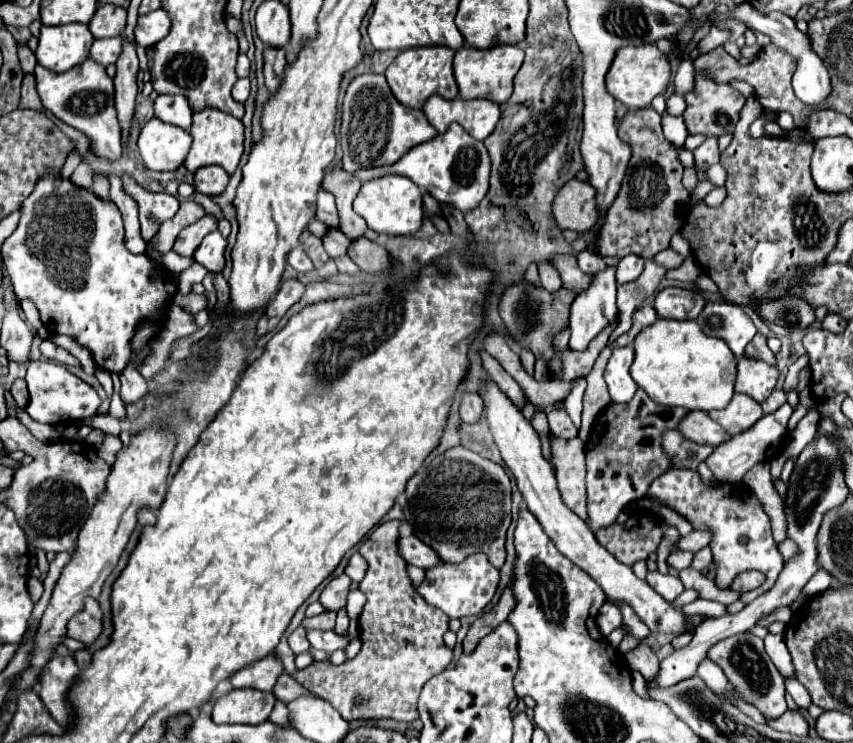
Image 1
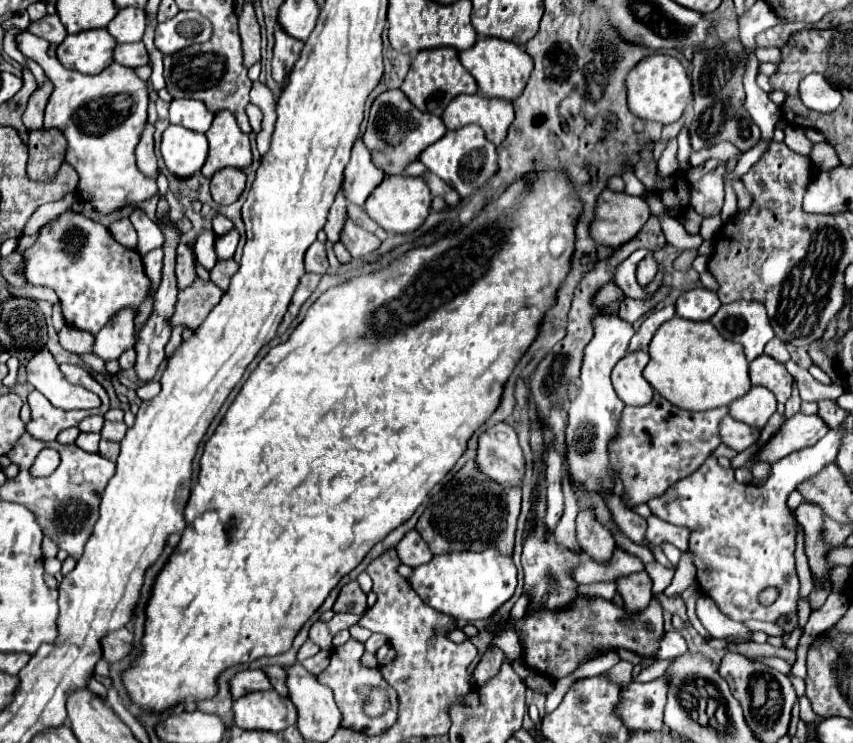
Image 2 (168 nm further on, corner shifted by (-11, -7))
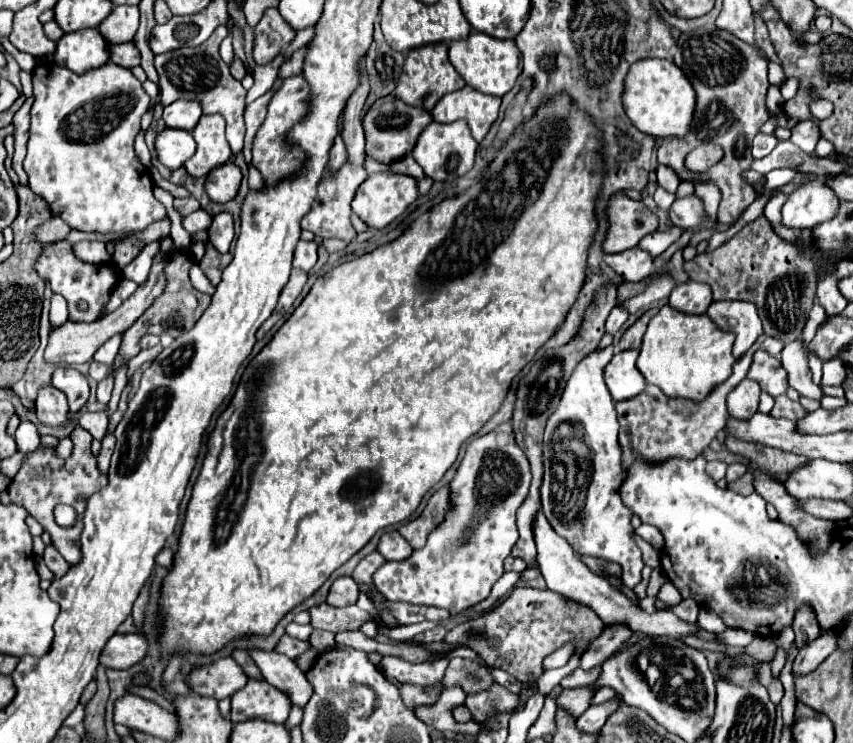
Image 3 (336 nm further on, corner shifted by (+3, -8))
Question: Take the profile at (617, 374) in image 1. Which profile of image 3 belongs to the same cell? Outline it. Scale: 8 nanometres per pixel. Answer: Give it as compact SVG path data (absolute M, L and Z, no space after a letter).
M622 350L614 354L612 362L606 366L604 378L614 400L628 400L646 388L646 380L636 368L638 354L638 350Z

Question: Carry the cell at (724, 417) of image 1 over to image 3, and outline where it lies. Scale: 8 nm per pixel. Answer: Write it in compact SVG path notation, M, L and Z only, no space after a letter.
M746 378L728 394L728 414L738 420L748 420L758 410L760 386L758 382Z

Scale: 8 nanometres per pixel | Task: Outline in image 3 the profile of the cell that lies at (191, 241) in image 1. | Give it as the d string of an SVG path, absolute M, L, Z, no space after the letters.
M160 252L156 258L154 258L154 264L152 264L152 270L150 270L150 276L148 276L148 282L144 286L138 286L138 290L114 312L110 312L108 316L104 318L98 318L90 324L86 322L72 322L68 320L66 324L62 324L58 330L50 332L50 340L48 340L48 346L46 346L46 352L44 352L44 360L50 362L50 364L62 364L62 366L74 366L74 364L86 364L92 360L94 352L108 340L112 338L114 334L120 334L120 332L126 332L134 320L138 320L138 316L142 316L142 312L154 302L156 296L162 294L162 288L164 288L164 272L162 272L162 264L166 264L166 254Z

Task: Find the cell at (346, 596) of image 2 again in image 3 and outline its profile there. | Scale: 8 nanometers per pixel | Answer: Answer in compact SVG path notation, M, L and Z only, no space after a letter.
M342 576L338 578L332 586L330 586L330 592L328 592L328 604L330 606L336 606L336 608L342 608L342 606L350 606L350 604L356 604L358 600L358 586L354 582L352 576Z

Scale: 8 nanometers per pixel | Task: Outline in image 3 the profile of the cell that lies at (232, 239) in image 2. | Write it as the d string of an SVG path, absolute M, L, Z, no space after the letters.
M220 212L214 216L210 228L208 228L210 244L218 248L218 252L228 252L230 242L234 238L234 218L230 212Z

